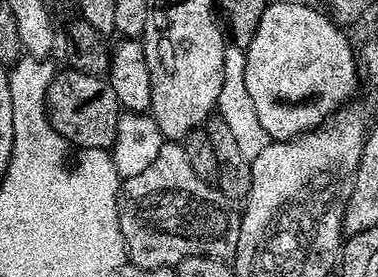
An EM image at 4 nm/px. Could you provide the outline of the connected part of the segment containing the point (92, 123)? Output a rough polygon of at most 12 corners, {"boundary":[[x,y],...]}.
{"boundary":[[54,73],[45,106],[81,150],[113,150],[123,111],[104,77]]}

